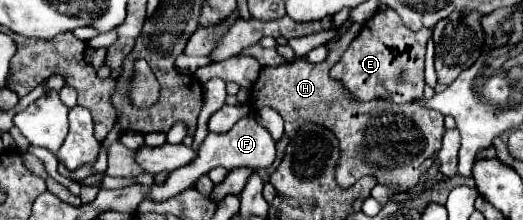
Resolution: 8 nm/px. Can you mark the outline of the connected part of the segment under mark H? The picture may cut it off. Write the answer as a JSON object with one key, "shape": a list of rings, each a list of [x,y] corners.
{"shape":[[[354,23],[338,41],[330,43],[330,55],[322,63],[298,59],[282,67],[262,67],[260,77],[250,91],[250,105],[254,109],[268,105],[278,111],[284,119],[288,137],[292,137],[304,121],[314,121],[332,129],[340,141],[340,161],[336,165],[336,183],[340,187],[350,187],[360,177],[374,175],[380,183],[396,183],[402,189],[410,189],[422,177],[420,165],[434,157],[442,147],[444,115],[418,103],[398,105],[386,99],[358,101],[356,97],[350,97],[350,91],[346,91],[340,81],[334,81],[328,71],[348,49],[358,31],[360,25]]]}

